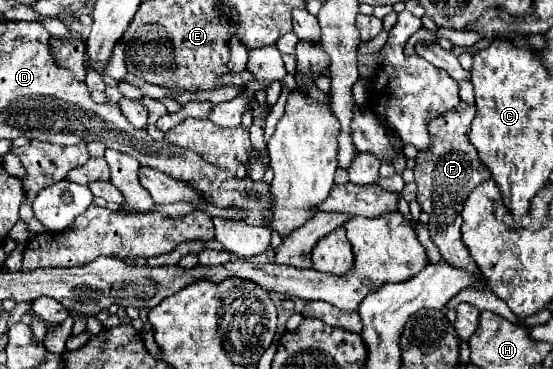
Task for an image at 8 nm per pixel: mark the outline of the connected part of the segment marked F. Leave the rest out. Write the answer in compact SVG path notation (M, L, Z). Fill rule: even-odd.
M459 103L455 109L449 109L447 113L431 119L427 123L427 129L431 133L431 147L419 151L417 165L415 165L415 183L419 187L417 201L421 203L421 209L429 213L429 233L431 241L439 247L443 259L451 265L459 265L461 269L469 269L471 273L477 273L477 265L469 255L469 249L461 241L461 211L463 201L467 199L467 193L475 189L479 183L491 179L489 169L481 163L477 151L469 143L469 131L471 121L475 117L475 105Z

